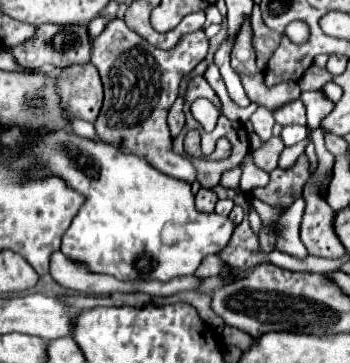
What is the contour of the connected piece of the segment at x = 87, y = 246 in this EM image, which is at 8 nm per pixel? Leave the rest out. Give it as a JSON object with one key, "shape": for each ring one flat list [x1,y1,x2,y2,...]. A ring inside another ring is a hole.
{"shape":[[52,132,52,136,44,136,44,144,48,144,48,152,40,160,48,164,48,172,64,178,68,186,88,198,62,238,62,252,86,262,92,272,112,274,124,282,140,278,168,282,174,276,194,274,204,256,220,254,229,242,234,226,226,216,198,212,190,184,168,178,144,158,68,132],[166,224,180,228,182,240,166,244,162,240]]}

